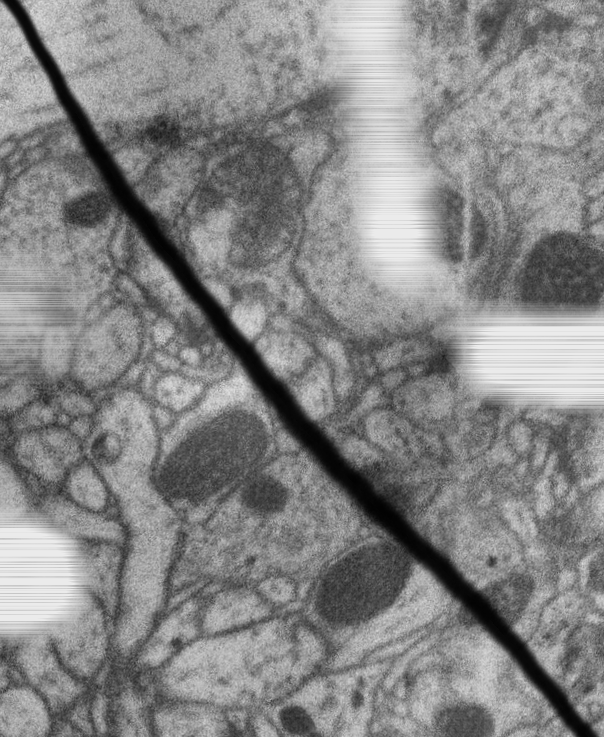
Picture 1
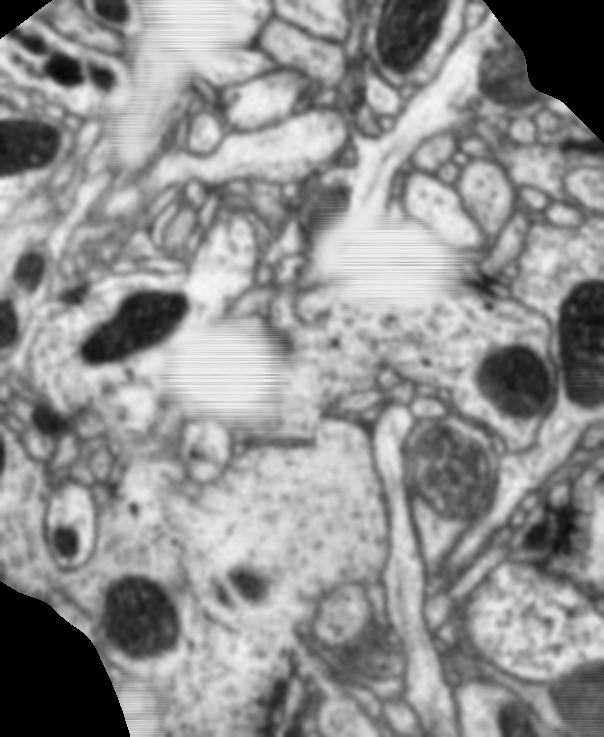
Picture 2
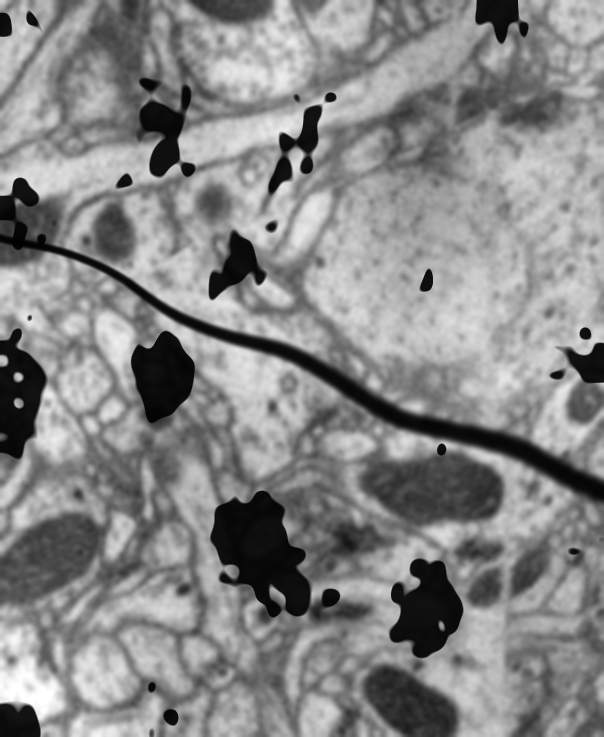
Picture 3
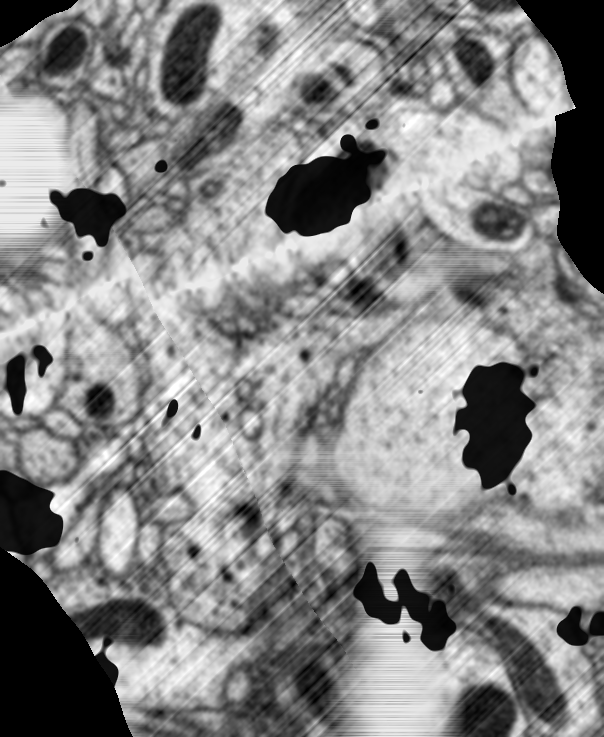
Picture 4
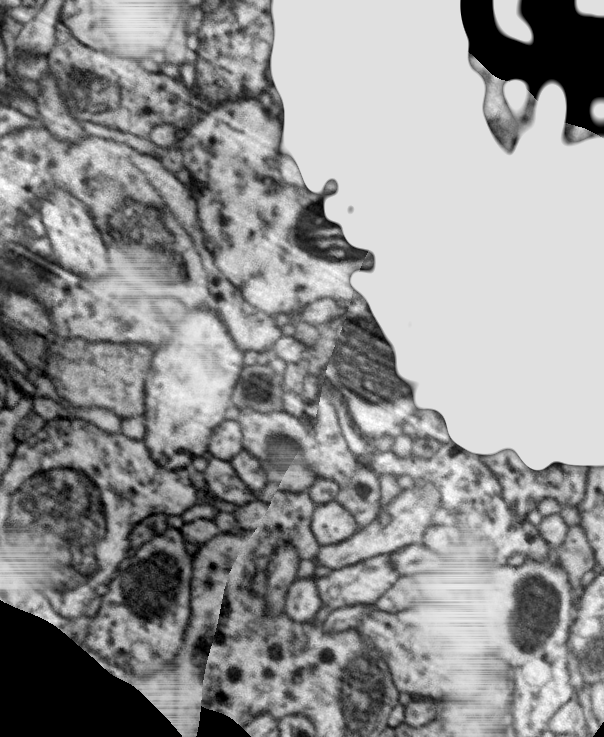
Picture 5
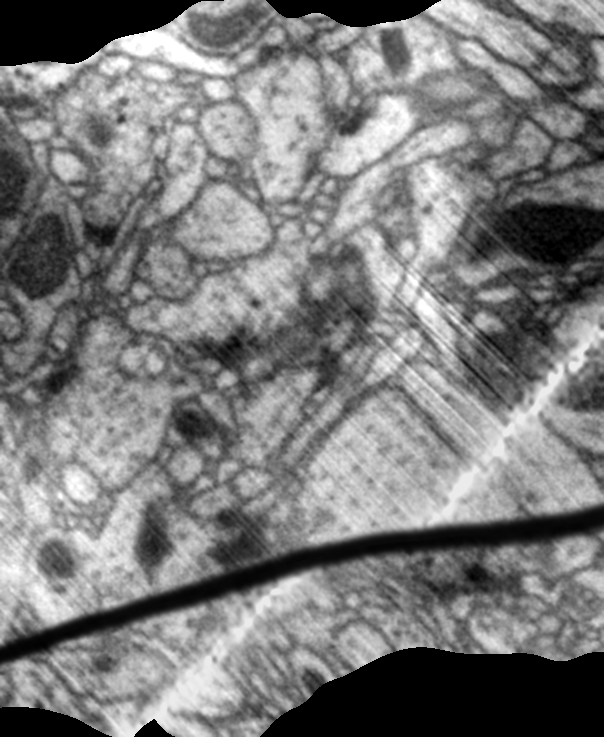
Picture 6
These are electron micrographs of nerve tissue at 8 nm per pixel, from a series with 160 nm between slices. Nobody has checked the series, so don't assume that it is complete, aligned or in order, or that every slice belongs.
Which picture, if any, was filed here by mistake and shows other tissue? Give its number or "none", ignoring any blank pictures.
5

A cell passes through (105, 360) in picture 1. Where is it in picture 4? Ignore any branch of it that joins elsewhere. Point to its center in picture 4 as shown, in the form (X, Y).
(43, 459)

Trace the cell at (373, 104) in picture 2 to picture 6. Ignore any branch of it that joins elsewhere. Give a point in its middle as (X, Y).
(67, 166)

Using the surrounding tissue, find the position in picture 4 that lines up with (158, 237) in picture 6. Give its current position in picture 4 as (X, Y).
(81, 329)

